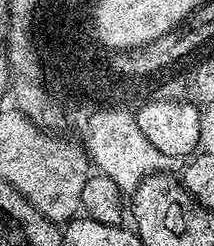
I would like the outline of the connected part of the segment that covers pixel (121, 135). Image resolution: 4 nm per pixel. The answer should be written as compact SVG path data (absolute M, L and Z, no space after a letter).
M104 109L93 121L92 128L86 133L86 139L88 141L85 141L84 147L95 168L111 178L124 193L131 193L150 174L181 174L188 162L182 156L162 155L142 134L137 119L119 111Z

